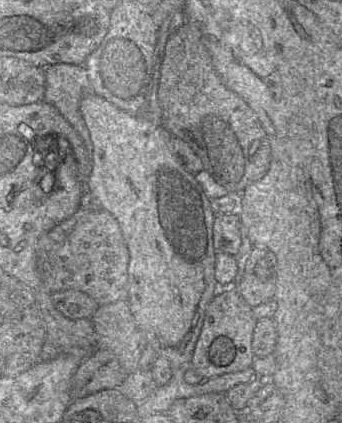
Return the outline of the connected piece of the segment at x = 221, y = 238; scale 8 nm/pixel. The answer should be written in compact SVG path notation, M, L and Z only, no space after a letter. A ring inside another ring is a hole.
M235 214L216 215L212 234L215 250L234 256L241 245L240 216Z

